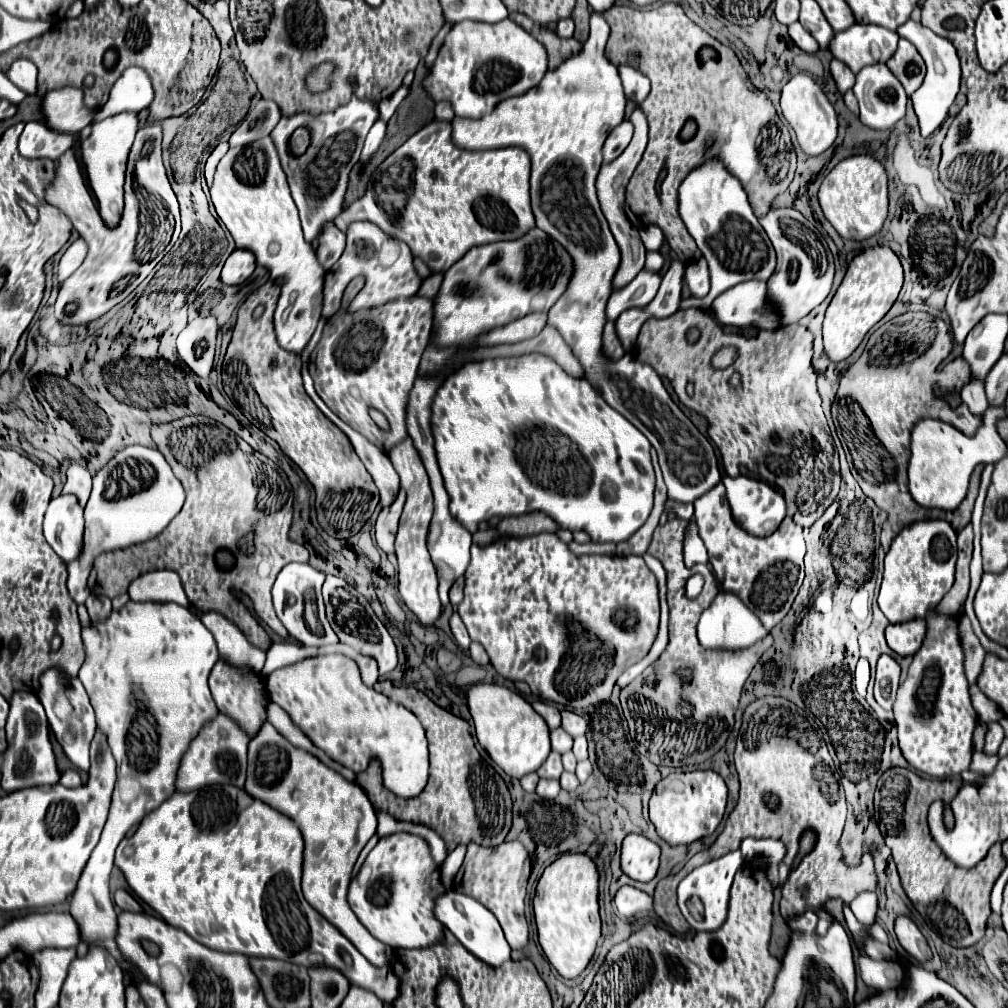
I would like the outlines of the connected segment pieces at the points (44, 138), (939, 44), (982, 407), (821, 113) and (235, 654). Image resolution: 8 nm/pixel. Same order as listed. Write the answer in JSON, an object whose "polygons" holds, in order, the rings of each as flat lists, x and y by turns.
{"polygons":[[[30,121,18,141,18,151,26,159,49,158,57,160,73,145,73,136,57,134,41,121]],[[912,19,908,23,904,23,902,27,898,27,898,35,908,39,918,49,918,53,922,55,922,59,926,61,926,67,928,67,922,87,910,99,914,103,914,111,916,111,918,121,920,121,922,137,930,137,942,125,942,121,948,115,950,105,954,103,954,99,958,95,958,89,960,89,960,61,958,61,954,45,948,39,932,33,930,29,926,29,924,25,920,25]],[[968,383,962,387,962,401,970,407,972,413,980,415,986,411,988,401,986,401,986,393,984,393,984,385,982,383]],[[798,73,794,75,782,89,782,99,780,99,782,115,790,123,790,127,796,133,798,145,806,155,820,155,824,153,836,139,838,133,838,121,836,121,836,111,830,105,828,97,824,95,822,87,816,85,816,81,810,75]],[[204,613,202,623,214,635,218,651,224,659,228,659,228,663,234,663,234,665,248,663,250,669,260,673,266,653,262,649,258,651,258,647,252,645,234,623,230,623,226,617,218,613]]]}

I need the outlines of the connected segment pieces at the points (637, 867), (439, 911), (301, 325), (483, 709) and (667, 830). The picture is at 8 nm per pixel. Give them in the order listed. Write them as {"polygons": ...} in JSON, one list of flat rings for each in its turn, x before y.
{"polygons":[[[628,833,622,841,620,867,634,881,650,881,658,869,660,847,644,835]],[[440,895,434,903,434,917,480,961,490,967,500,967,510,959,510,947,504,939,504,933,496,921,496,917,482,907,482,903,474,901,468,895]],[[264,137,246,147,230,147,218,163,210,197,218,217,234,237,236,247,252,251,258,265,266,267,274,277,284,279,274,313,276,337,282,349,300,353,322,315,326,271,318,263,312,243,306,243,302,237,298,209,290,197,286,175,280,167,272,139]],[[476,683,468,689,466,701,478,743,490,755,490,759,510,777,520,779,522,775,536,771,546,761,550,753,548,725,519,692,500,685]],[[686,771,664,777,650,797,650,821,656,833,672,847,690,845,706,835,712,835,720,825,726,809,728,789,716,771]]]}

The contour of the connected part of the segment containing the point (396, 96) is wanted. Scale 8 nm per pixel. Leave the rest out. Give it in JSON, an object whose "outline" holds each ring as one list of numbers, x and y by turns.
{"outline":[[401,85,392,96,384,98,379,103,380,117,382,120,388,122,390,117,396,112,399,104,405,99,410,91,409,87]]}

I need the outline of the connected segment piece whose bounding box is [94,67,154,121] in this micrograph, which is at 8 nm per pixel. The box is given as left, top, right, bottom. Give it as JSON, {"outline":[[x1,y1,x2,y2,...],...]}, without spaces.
{"outline":[[130,67,114,83,110,91,110,99,106,101,104,107,98,109,98,113,94,115,94,121,102,121,106,117,112,117,124,111,138,113,150,105,152,97,154,97,154,91,146,71,140,67]]}

